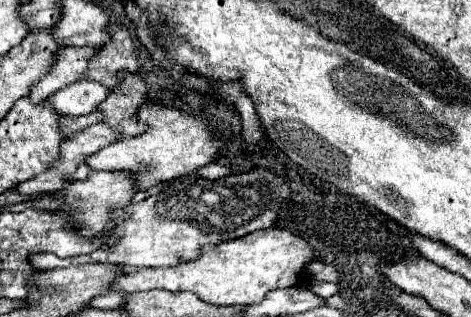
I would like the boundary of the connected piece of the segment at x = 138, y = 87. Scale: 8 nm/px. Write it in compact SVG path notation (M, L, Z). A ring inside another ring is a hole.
M124 75L124 81L112 89L108 99L98 107L104 113L104 121L116 127L126 137L136 137L148 127L136 119L140 105L148 99L146 79L138 75Z

